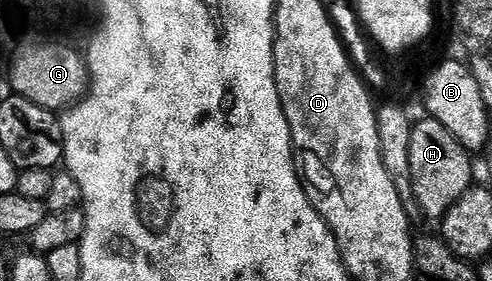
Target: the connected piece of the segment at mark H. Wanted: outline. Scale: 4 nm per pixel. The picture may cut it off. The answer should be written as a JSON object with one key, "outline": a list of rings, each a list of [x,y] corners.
{"outline":[[[431,119],[416,121],[411,126],[409,143],[409,177],[413,183],[413,197],[416,209],[428,217],[442,219],[462,199],[467,189],[473,188],[472,161],[470,153],[460,145],[440,122]]]}

